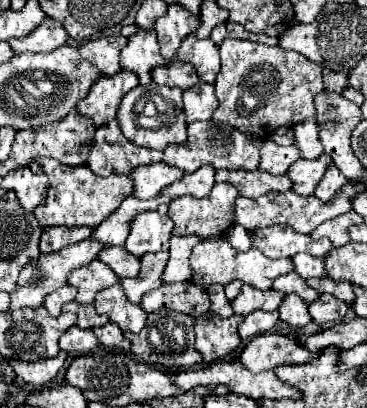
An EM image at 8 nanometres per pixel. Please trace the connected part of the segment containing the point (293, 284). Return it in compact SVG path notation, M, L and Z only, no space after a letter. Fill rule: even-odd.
M295 272L279 276L279 278L273 282L273 290L283 292L283 294L295 292L295 294L299 294L307 304L319 298L319 292L317 292L317 290L313 290L313 288L309 288L309 286L307 286L307 282L303 282L303 280L301 280L301 276L299 276L299 274L295 274Z

